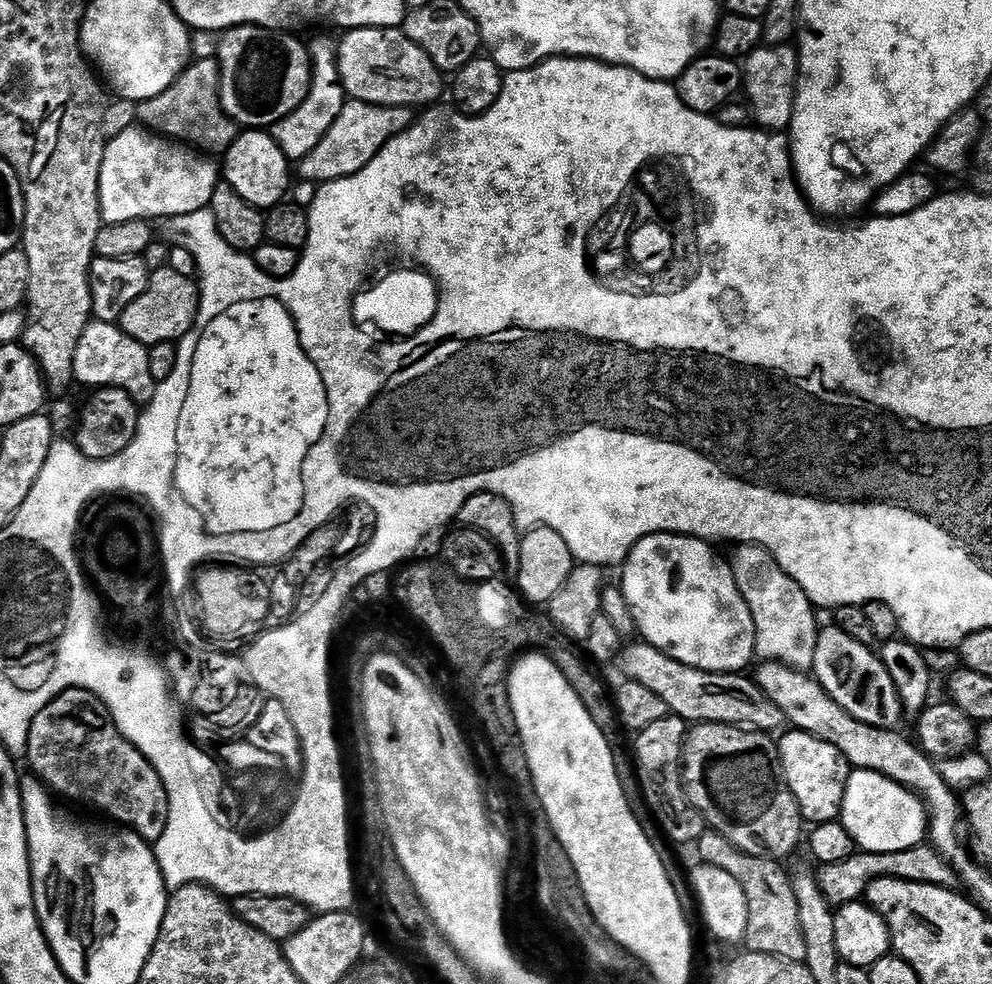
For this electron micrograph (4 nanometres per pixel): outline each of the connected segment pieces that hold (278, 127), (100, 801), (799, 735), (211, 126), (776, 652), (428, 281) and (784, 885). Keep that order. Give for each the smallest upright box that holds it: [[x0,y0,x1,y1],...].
[[270,34,346,162],[26,688,168,842],[778,731,850,826],[136,59,238,154],[730,544,820,672],[352,268,440,338],[699,830,806,962]]

